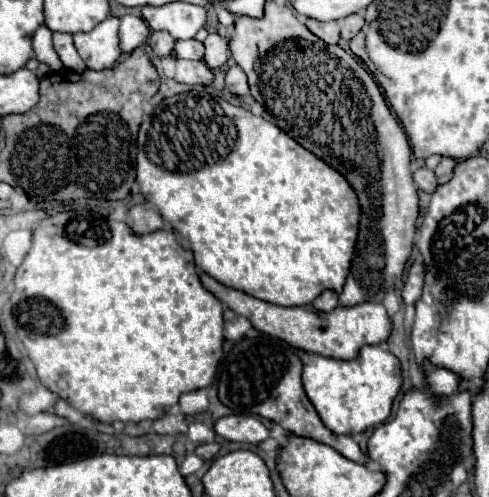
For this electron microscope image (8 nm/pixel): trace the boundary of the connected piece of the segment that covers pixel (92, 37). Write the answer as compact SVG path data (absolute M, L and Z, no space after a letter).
M107 16L91 32L77 32L73 36L75 48L79 50L83 62L89 70L111 68L123 50L119 48L119 18Z

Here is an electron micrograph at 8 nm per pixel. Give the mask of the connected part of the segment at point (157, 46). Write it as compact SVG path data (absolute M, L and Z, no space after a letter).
M159 30L159 32L151 32L151 36L149 36L149 46L151 46L153 52L155 52L157 56L161 56L161 58L171 58L171 48L173 48L173 44L175 44L175 40L171 38L169 32Z

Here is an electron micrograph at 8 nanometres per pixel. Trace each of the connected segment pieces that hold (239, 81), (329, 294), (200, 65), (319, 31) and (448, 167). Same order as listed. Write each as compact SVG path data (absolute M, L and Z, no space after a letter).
M231 66L225 74L225 86L237 94L237 96L243 96L249 92L249 84L247 84L247 76L245 72L239 68L239 66Z
M327 290L327 292L323 292L321 296L317 296L313 300L313 308L321 310L321 312L331 312L337 306L339 306L339 294L333 292L333 290Z
M177 60L175 80L185 84L211 84L213 72L203 60Z
M313 18L305 20L305 26L317 36L321 38L325 44L337 44L339 42L339 24L337 22L319 22Z
M443 158L439 162L439 166L435 168L435 176L437 176L439 184L447 184L447 180L451 180L453 168L455 168L455 160L453 158Z

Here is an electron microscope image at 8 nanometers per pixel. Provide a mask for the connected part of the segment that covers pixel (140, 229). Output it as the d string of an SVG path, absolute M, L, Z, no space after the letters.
M133 206L127 214L127 224L131 226L133 232L137 234L149 234L155 230L161 230L165 226L163 218L159 216L157 210L147 210L143 206Z

